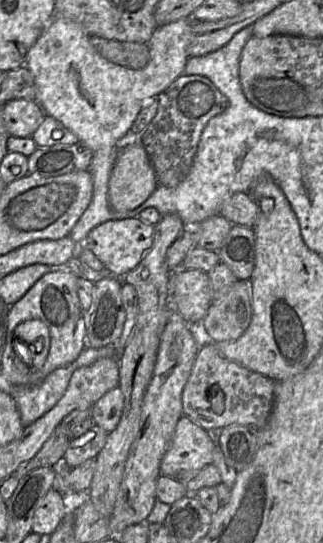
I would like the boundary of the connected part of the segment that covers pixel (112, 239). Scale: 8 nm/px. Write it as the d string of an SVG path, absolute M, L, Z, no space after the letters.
M138 218L109 220L89 232L84 246L93 252L111 275L123 278L137 267L151 248L154 240L154 228L153 225L145 224Z

